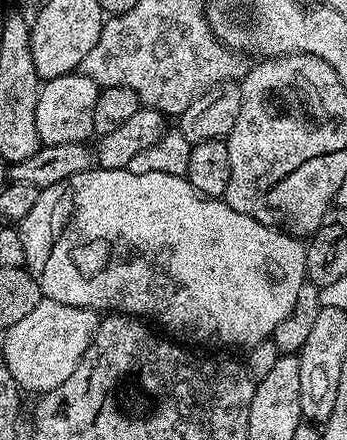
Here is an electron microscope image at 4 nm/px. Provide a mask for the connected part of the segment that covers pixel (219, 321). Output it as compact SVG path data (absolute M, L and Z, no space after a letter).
M91 169L76 173L76 177L39 190L36 205L32 205L32 213L28 213L21 221L20 234L26 258L25 268L36 281L36 285L40 285L45 298L60 301L60 305L88 307L99 313L125 313L135 317L154 315L155 321L163 327L161 330L171 331L166 332L171 336L179 335L174 336L179 340L218 339L222 347L255 347L260 341L271 338L276 325L280 325L280 321L284 321L284 317L292 313L292 305L296 305L296 296L300 294L300 285L307 282L306 249L301 238L260 225L260 221L244 217L244 213L236 213L236 209L232 209L221 198L207 199L198 194L194 186L181 175L132 173L128 169Z

